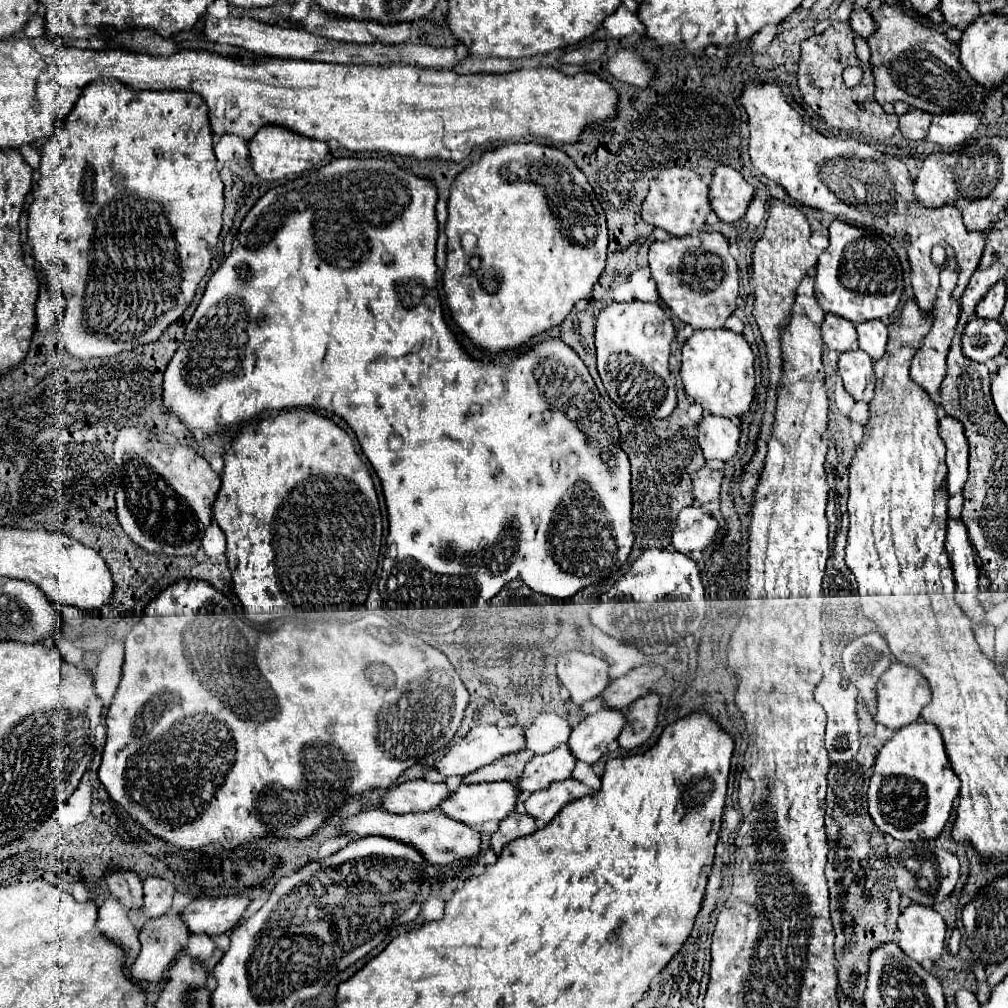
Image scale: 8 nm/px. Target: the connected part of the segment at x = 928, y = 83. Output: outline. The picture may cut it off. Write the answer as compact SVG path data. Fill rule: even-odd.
M883 5L873 11L877 31L869 37L871 69L875 75L875 99L883 105L887 101L905 101L915 109L931 115L943 113L979 113L987 93L959 63L957 43L947 41L945 33L923 25L913 15L897 5Z

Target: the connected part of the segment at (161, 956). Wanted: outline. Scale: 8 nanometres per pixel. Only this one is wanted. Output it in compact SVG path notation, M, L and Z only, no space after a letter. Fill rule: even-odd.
M181 913L147 921L141 929L141 953L131 969L131 977L139 983L159 981L173 957L187 949L189 935Z

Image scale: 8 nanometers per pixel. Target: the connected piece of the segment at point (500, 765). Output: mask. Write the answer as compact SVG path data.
M521 749L517 753L505 755L469 775L463 777L463 783L483 783L483 781L517 781L517 777L521 775L521 771L525 769L527 761L533 757L533 753L529 753L529 749Z

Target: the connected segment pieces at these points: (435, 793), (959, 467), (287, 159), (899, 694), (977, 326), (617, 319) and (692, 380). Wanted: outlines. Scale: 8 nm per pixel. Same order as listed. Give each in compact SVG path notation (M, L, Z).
M425 779L405 781L399 787L389 789L381 799L381 807L389 813L415 813L415 811L437 811L439 803L451 791L443 783L431 783Z
M945 415L939 421L939 435L947 447L947 455L945 455L945 463L949 469L947 491L949 491L949 495L955 495L955 493L963 491L963 485L967 481L969 445L967 445L967 437L965 437L965 427L961 425L961 421Z
M265 125L265 129L257 131L257 137L249 143L249 157L253 163L253 171L261 179L281 179L293 175L301 175L313 169L319 161L329 153L329 145L321 141L309 141L309 137L297 137L297 133L289 133L289 129L277 129L277 125Z
M891 663L891 667L881 675L879 683L877 683L877 713L875 713L875 721L897 731L913 721L919 719L921 711L925 705L929 705L931 701L931 687L925 683L925 677L907 665L901 663Z
M975 317L965 325L965 331L961 337L961 351L971 361L985 363L987 359L1003 351L1005 339L1007 335L999 321Z
M611 303L597 315L595 347L597 371L611 401L633 417L665 419L677 405L677 391L667 361L675 329L657 303Z
M729 329L695 331L683 345L681 379L685 391L695 403L699 403L705 411L713 415L727 419L741 417L745 411L749 411L753 401L755 387L753 361L755 355L743 335L737 335Z

